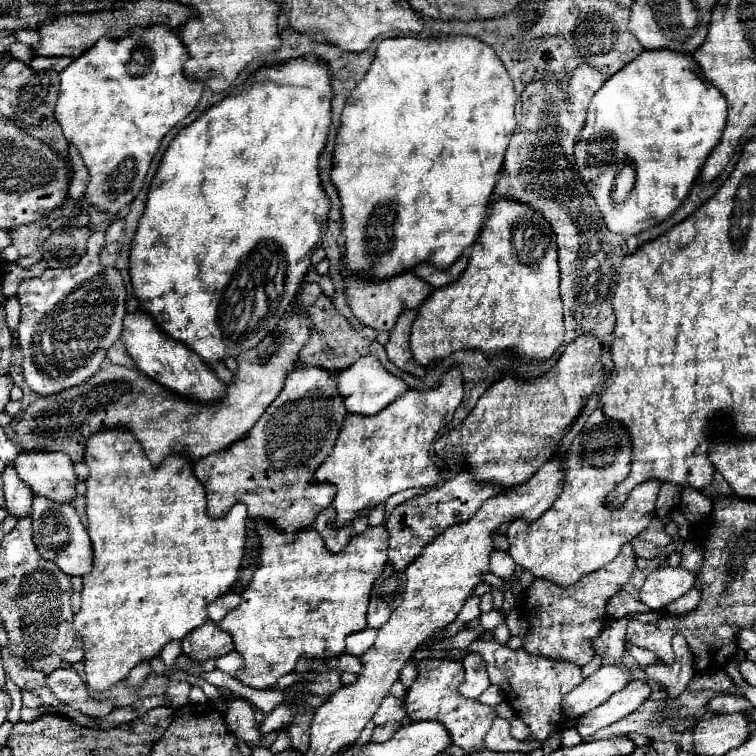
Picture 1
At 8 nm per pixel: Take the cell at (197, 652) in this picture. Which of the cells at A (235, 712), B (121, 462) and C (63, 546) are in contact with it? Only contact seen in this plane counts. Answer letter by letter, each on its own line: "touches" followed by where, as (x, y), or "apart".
A: apart
B: touches (194, 628)
C: apart

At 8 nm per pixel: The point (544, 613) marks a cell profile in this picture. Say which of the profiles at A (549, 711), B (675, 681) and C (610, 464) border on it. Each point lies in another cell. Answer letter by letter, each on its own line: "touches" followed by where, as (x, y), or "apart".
A: touches (551, 657)
B: apart
C: touches (582, 577)

